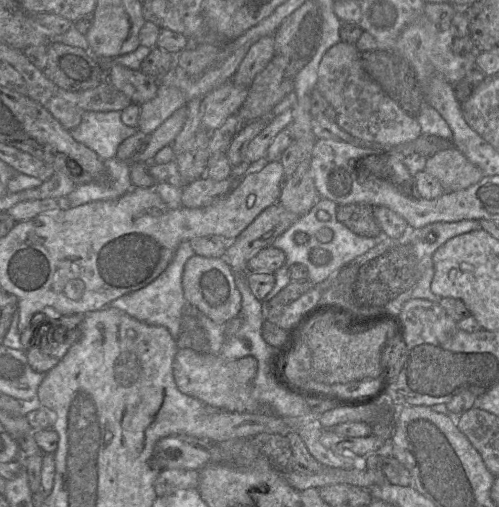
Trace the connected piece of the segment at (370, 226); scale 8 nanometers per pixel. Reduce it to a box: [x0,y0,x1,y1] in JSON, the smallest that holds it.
[337,204,381,237]

